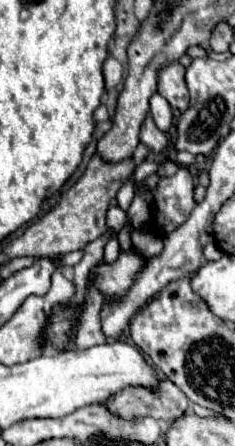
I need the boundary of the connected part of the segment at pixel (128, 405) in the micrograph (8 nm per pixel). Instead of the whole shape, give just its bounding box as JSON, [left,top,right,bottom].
[107,379,189,421]

